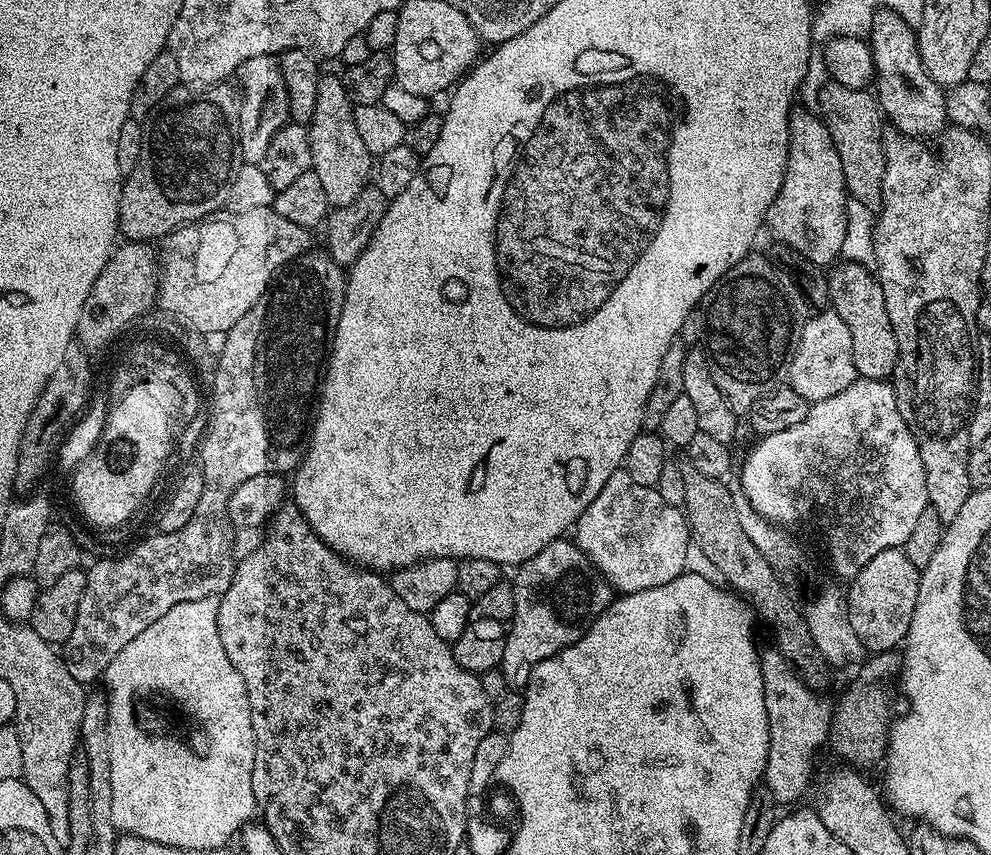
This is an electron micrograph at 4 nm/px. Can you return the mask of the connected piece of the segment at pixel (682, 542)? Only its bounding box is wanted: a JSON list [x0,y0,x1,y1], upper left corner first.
[574,470,690,593]

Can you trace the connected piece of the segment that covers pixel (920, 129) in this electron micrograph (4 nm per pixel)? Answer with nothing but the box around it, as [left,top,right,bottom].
[870,10,949,138]

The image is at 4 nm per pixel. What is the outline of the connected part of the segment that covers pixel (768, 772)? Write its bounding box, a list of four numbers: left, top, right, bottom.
[763,654,830,805]

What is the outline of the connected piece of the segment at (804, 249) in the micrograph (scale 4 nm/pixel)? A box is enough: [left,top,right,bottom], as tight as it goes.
[766,106,848,265]

